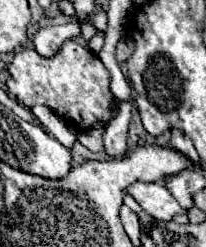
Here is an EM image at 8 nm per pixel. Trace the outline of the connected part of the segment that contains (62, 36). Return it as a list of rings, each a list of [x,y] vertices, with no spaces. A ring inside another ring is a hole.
[[[67,22],[67,24],[61,24],[61,26],[47,26],[47,28],[39,28],[35,38],[33,38],[33,44],[35,44],[35,50],[41,54],[41,56],[53,56],[65,40],[71,40],[71,38],[77,38],[81,34],[81,22]]]

